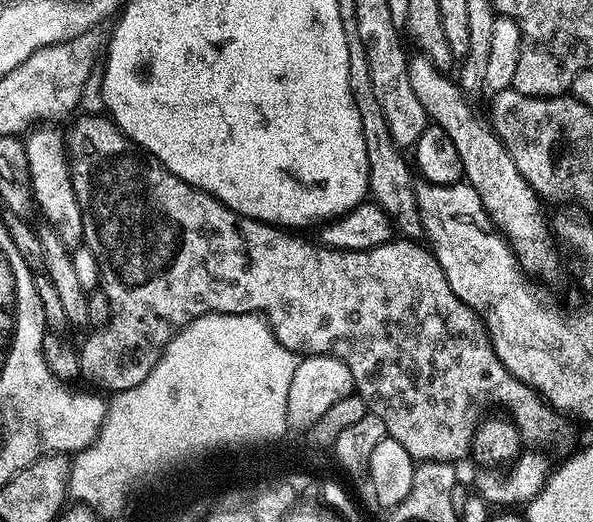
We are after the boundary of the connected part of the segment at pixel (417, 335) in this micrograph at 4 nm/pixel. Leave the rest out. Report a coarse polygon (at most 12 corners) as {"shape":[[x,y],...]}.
{"shape":[[104,114],[63,140],[135,389],[210,313],[333,355],[415,461],[488,407],[573,427],[428,246],[344,251],[235,213]]}

